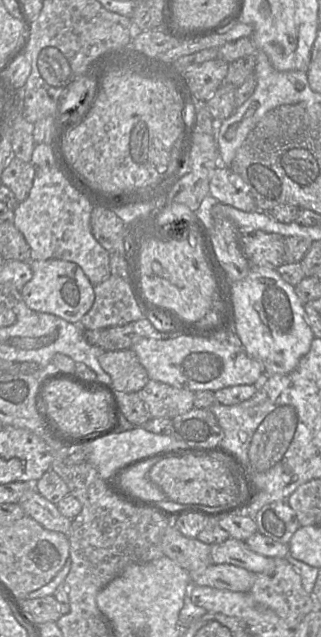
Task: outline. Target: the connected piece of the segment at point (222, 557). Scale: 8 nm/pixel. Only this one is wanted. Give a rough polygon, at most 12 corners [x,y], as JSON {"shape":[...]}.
{"shape":[[229,537],[210,546],[213,564],[271,574],[273,558]]}

